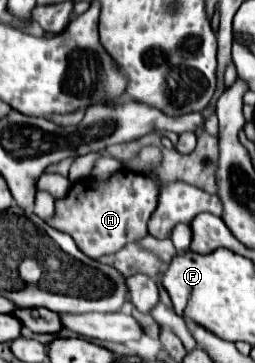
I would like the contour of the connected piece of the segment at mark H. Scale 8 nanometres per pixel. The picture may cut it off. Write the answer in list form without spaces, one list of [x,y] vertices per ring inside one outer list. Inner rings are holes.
[[[117,170],[111,178],[103,180],[103,184],[89,180],[87,190],[85,180],[75,182],[65,198],[55,200],[55,214],[45,222],[69,234],[83,254],[99,260],[101,256],[113,254],[129,242],[139,242],[147,236],[147,220],[157,206],[157,194],[157,184],[151,178],[131,170]]]

